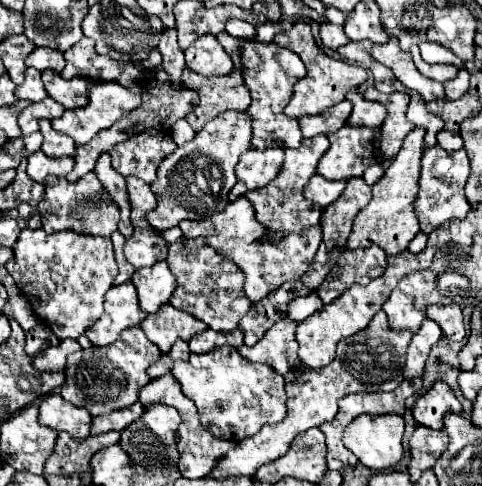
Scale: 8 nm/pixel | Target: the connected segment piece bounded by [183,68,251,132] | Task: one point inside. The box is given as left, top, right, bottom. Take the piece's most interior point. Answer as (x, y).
(217, 94)

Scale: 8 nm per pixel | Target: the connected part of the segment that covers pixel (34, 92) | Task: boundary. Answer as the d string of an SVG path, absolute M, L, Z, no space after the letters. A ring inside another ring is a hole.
M27 68L25 82L21 86L17 86L15 96L23 98L23 100L31 100L31 102L39 102L39 100L47 98L47 92L41 82L41 72L35 68Z

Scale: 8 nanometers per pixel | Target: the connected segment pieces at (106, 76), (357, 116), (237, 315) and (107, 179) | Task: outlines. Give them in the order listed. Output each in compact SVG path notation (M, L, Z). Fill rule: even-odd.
M81 38L77 44L73 44L65 52L65 68L61 72L63 78L75 78L75 76L97 76L105 82L111 82L121 72L121 62L99 56L95 52L95 44L91 38Z
M349 92L347 94L347 100L351 100L351 104L353 104L353 112L347 118L347 122L345 122L347 126L373 128L373 130L379 130L381 128L381 124L385 120L385 114L387 114L387 110L383 106L379 106L377 102L365 100L357 92Z
M181 238L169 246L167 264L177 278L177 288L169 300L175 308L203 320L211 330L229 332L237 328L239 320L251 308L251 300L243 294L243 272L231 260L219 256L205 240Z
M101 154L99 156L99 162L93 170L97 174L97 178L103 182L103 188L107 190L107 194L111 196L111 200L119 206L119 212L121 212L121 220L119 220L119 232L129 238L133 234L133 226L130 222L131 206L129 200L127 200L127 188L125 188L125 178L111 168L111 158L109 154Z

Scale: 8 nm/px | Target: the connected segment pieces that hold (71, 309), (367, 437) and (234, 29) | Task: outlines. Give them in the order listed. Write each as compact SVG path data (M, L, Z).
M41 228L23 230L13 252L13 260L5 264L7 272L27 296L39 320L43 320L59 340L79 338L89 324L99 320L103 314L103 296L117 276L117 262L109 238L77 234L73 230L55 234L45 234Z
M385 414L385 416L359 416L359 420L351 422L351 428L347 428L343 436L343 444L371 470L387 470L397 466L403 456L403 430L405 430L405 420L399 414Z
M239 19L228 20L225 25L225 31L235 38L251 40L256 36L255 26Z

